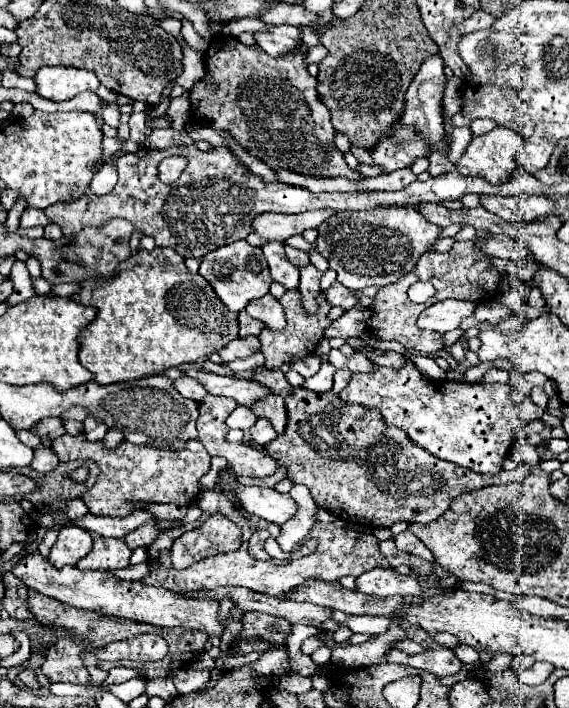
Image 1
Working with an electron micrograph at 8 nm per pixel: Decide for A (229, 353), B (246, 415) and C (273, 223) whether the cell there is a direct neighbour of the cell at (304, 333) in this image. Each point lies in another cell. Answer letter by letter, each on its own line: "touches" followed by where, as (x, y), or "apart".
A: touches (260, 343)
B: apart
C: apart

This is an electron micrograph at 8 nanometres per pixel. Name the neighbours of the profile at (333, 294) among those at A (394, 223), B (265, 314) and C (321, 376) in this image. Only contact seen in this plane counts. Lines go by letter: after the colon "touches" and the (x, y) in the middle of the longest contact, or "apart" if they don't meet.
A: touches (345, 286)
B: apart
C: apart

